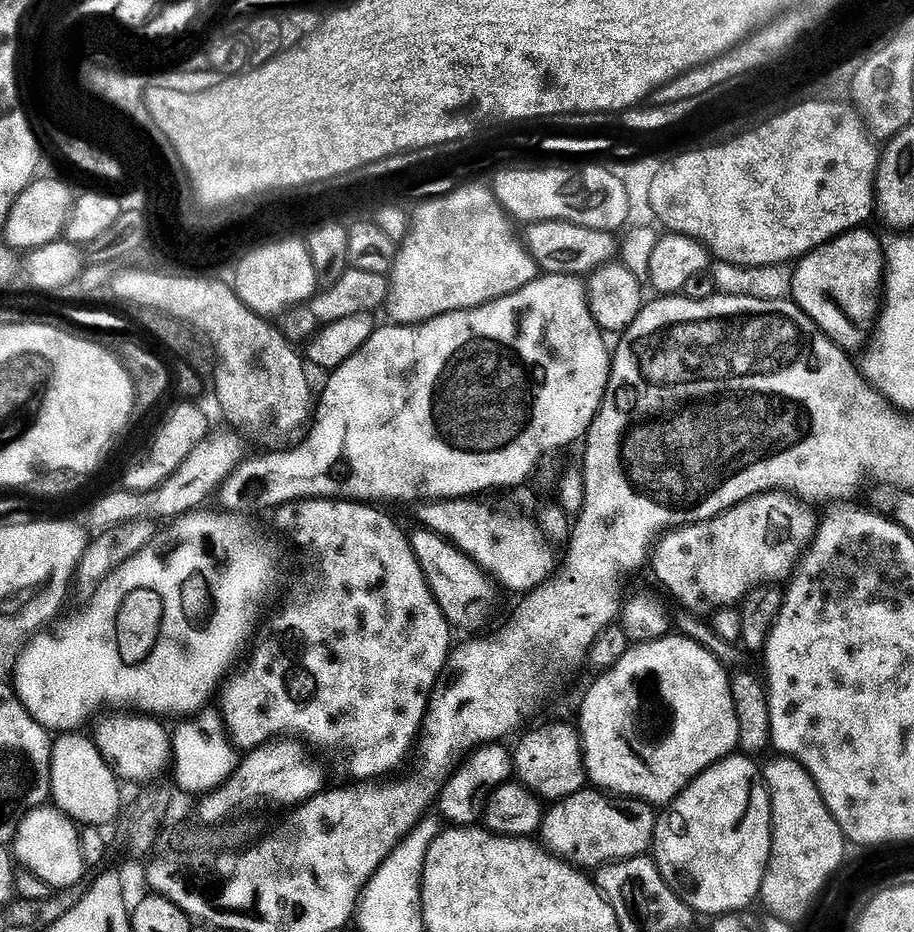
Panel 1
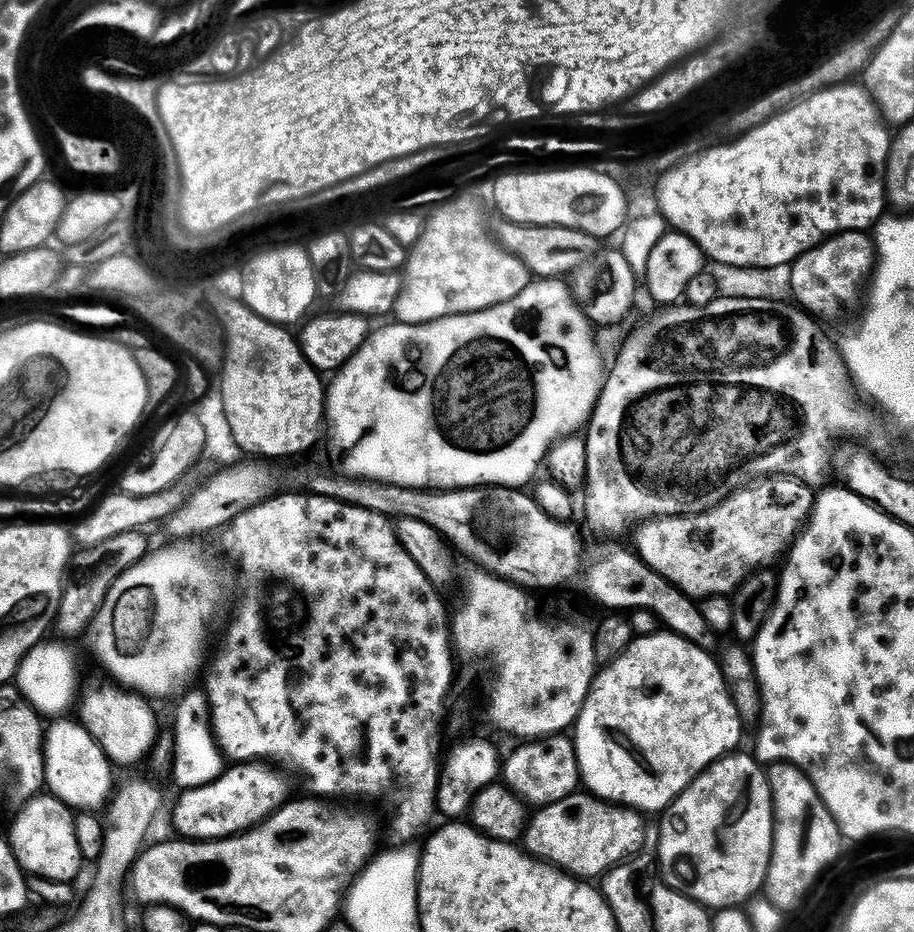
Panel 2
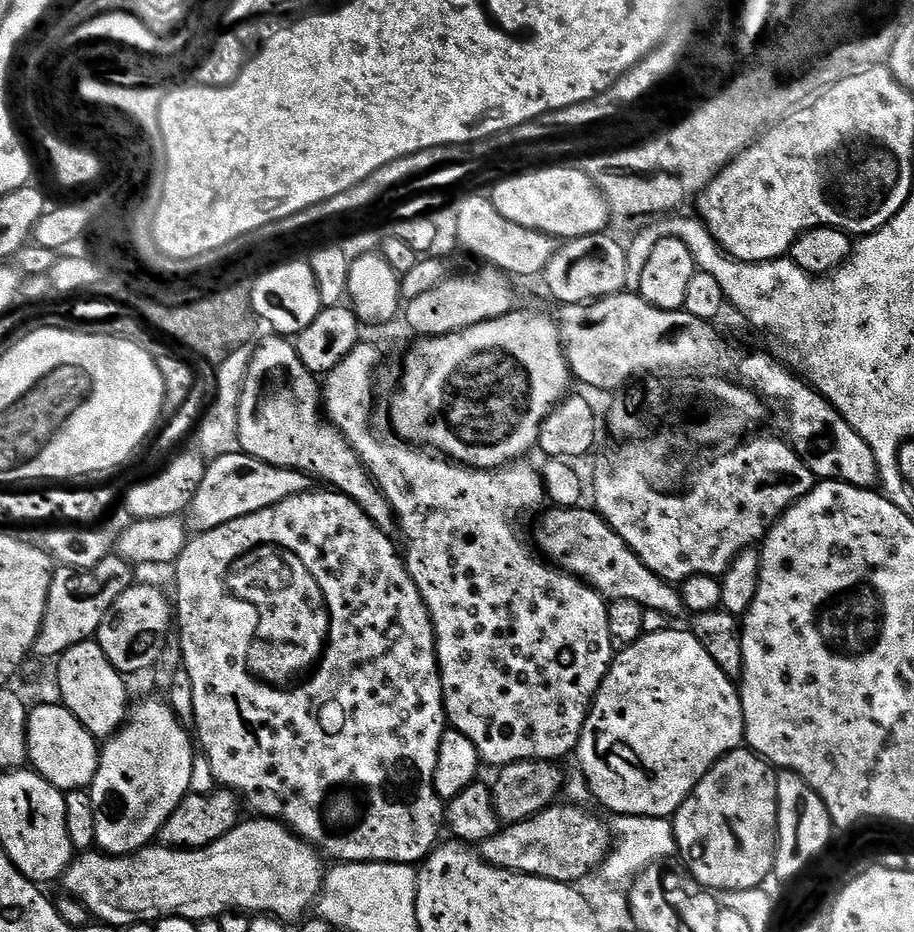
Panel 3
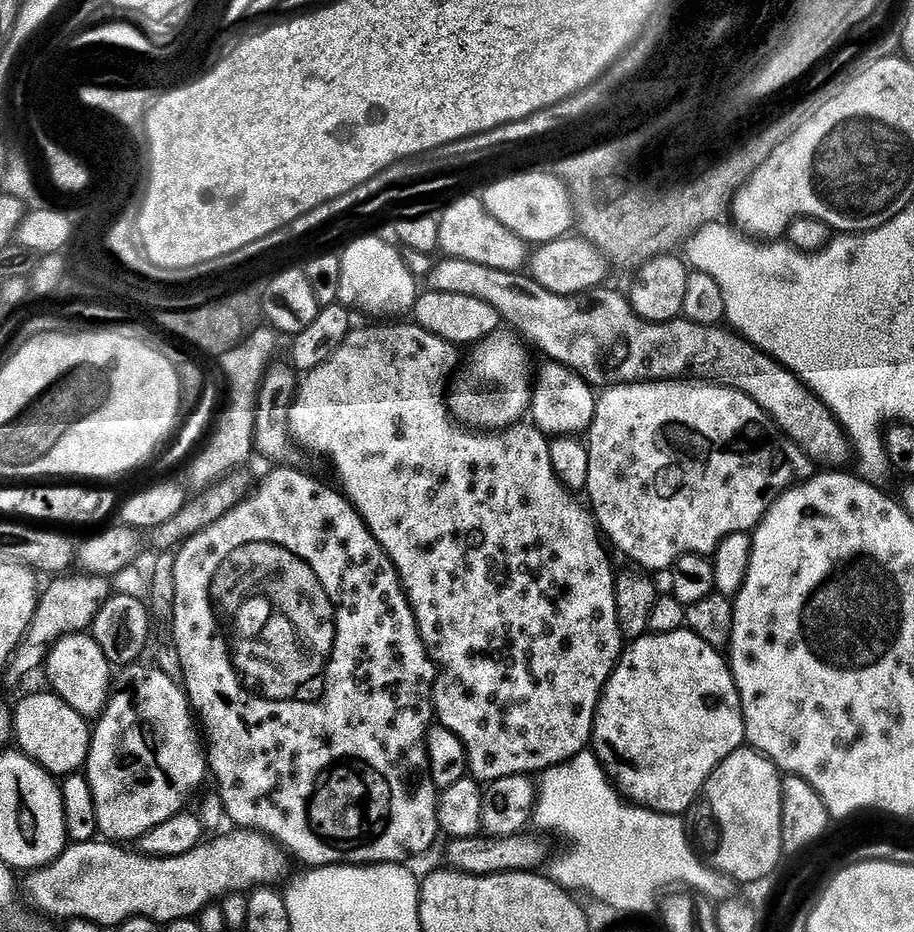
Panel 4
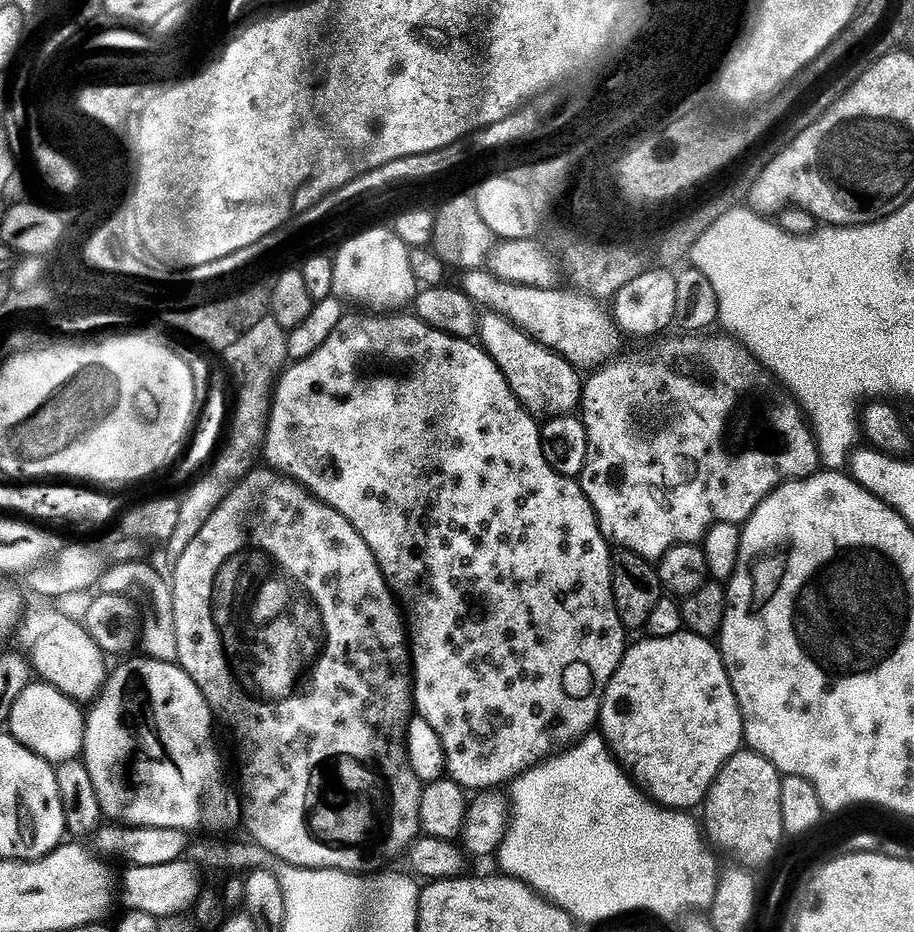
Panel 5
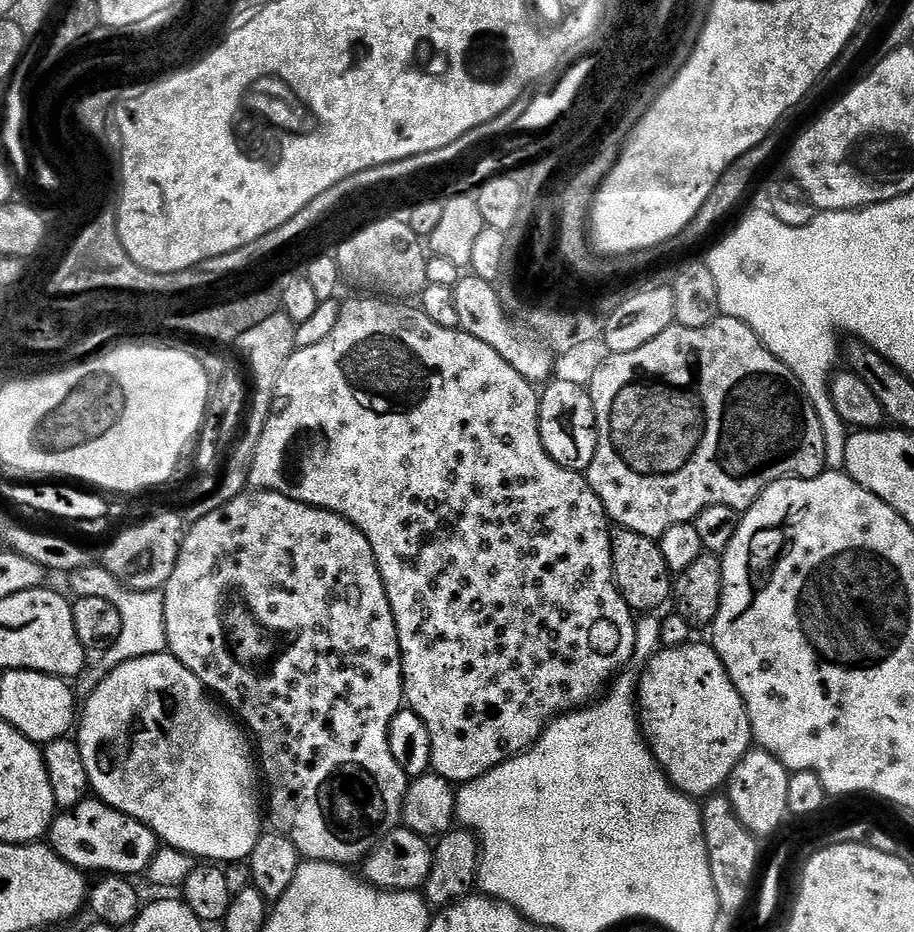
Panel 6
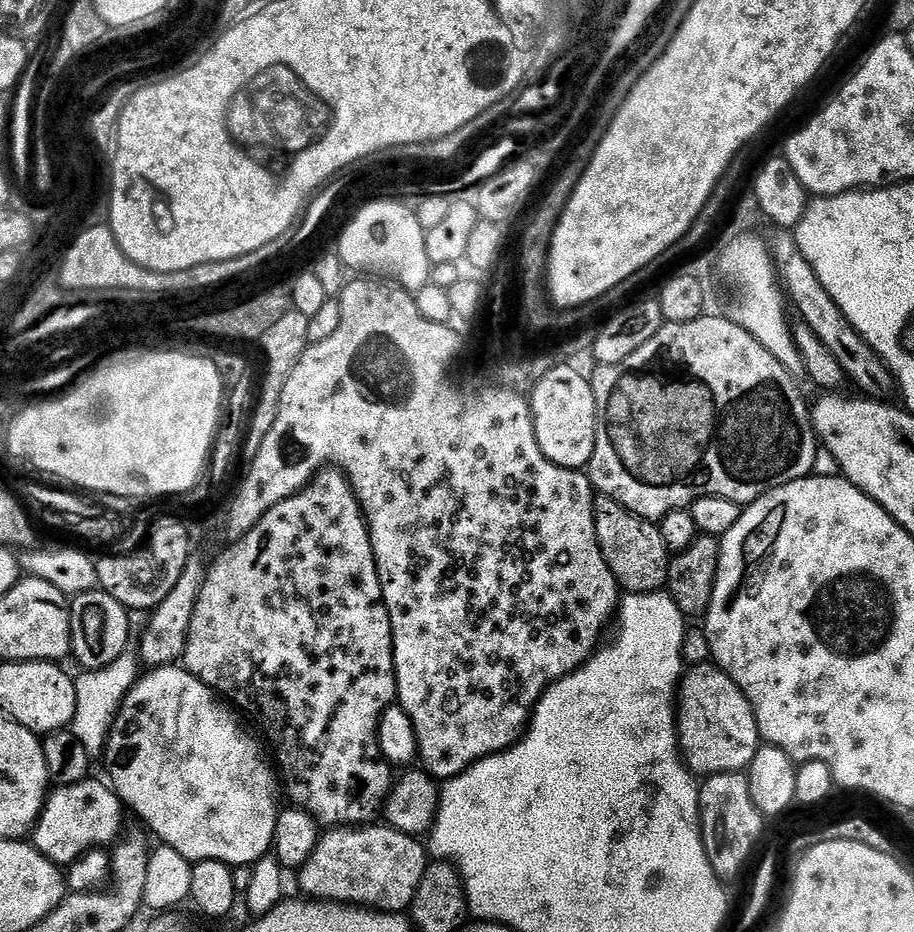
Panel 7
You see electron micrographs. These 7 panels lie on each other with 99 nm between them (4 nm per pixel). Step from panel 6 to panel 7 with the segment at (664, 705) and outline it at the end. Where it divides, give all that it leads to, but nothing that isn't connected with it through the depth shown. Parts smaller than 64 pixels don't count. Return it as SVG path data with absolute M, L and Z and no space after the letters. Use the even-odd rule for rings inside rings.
M715 663L685 671L678 692L680 751L688 771L700 778L716 772L744 772L761 748L758 722L746 694Z

